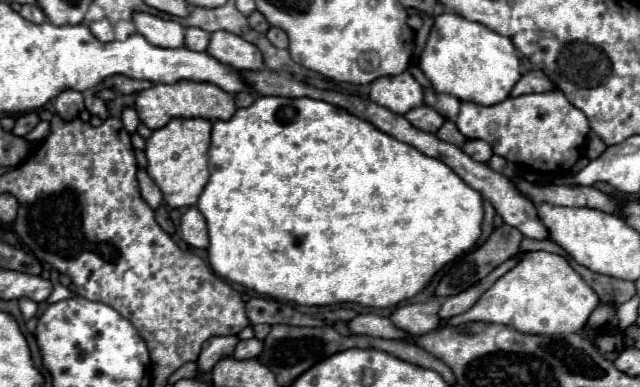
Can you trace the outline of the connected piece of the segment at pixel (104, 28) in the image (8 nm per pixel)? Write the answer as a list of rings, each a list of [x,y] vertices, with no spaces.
[[[107,19],[93,21],[93,23],[89,25],[89,29],[91,29],[91,33],[93,33],[99,41],[113,41],[113,39],[115,39],[115,35],[113,35],[113,31],[111,31],[111,23],[109,23]]]

